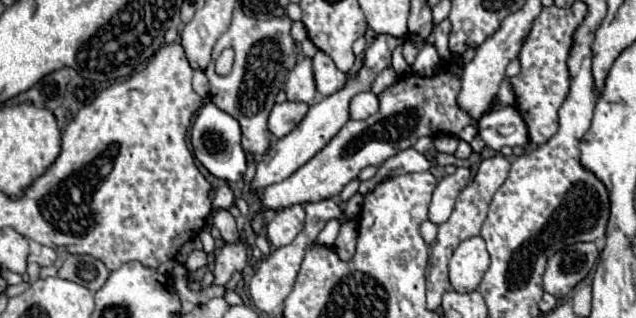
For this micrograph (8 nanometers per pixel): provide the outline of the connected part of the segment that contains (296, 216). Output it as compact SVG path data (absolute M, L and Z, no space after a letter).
M292 206L286 210L278 210L276 216L266 226L266 236L272 242L272 246L288 246L304 228L306 212L302 206Z

